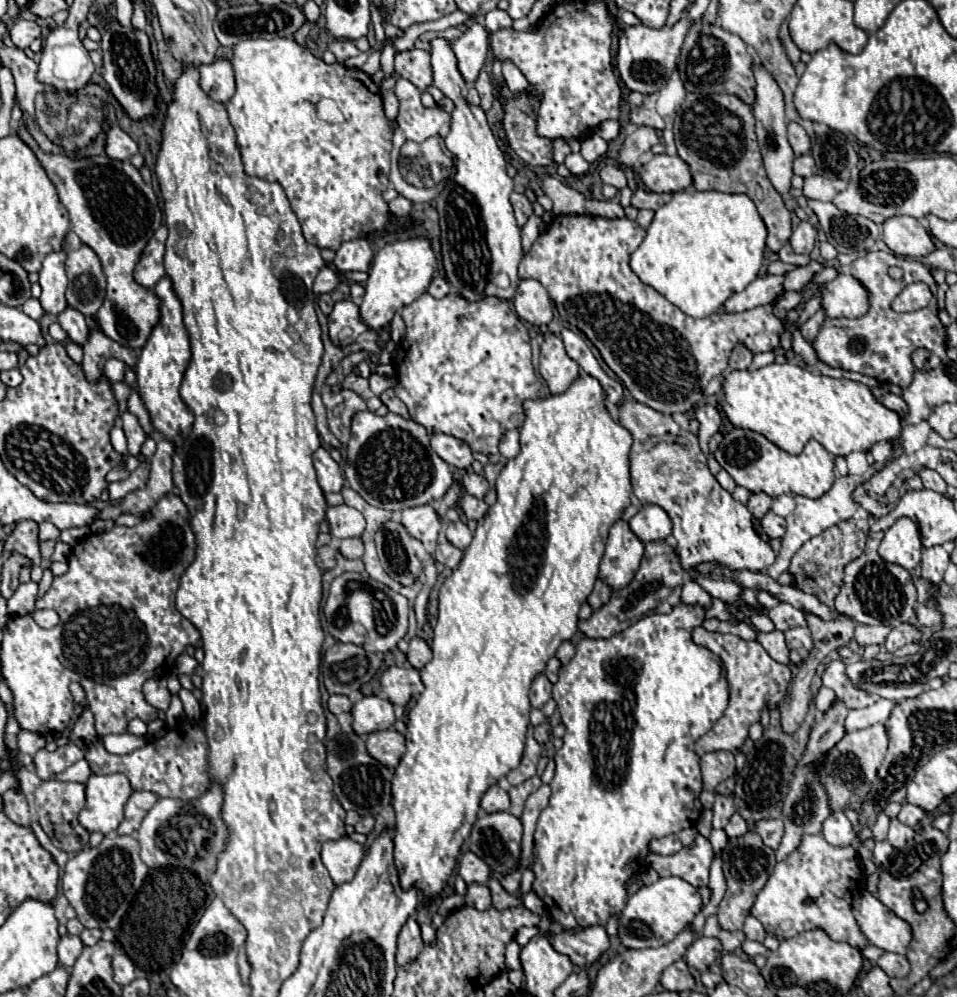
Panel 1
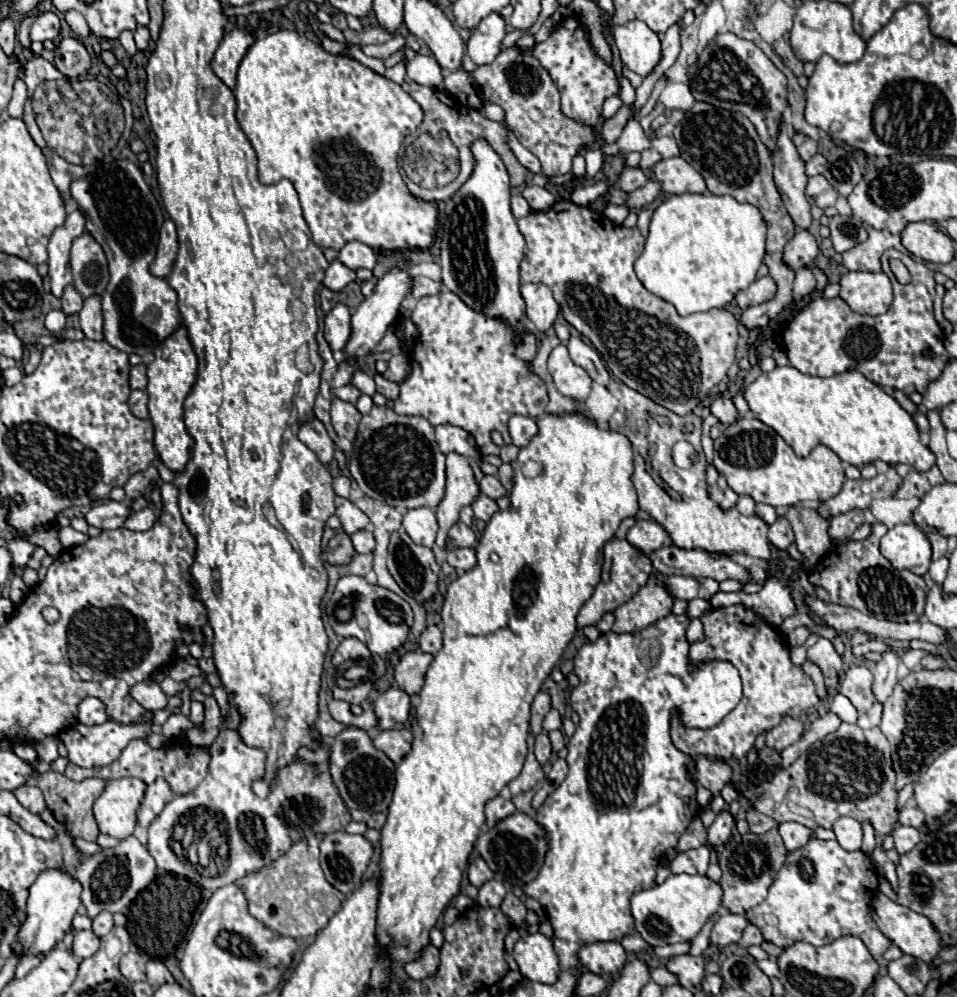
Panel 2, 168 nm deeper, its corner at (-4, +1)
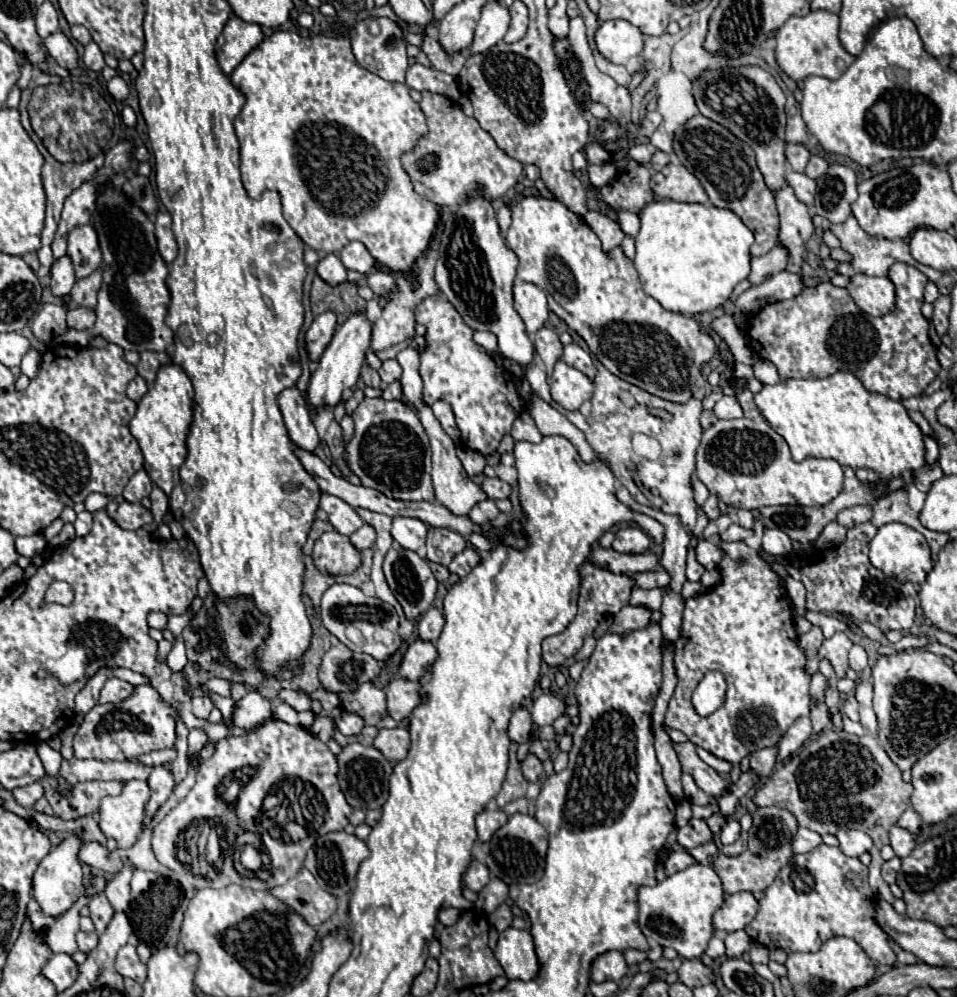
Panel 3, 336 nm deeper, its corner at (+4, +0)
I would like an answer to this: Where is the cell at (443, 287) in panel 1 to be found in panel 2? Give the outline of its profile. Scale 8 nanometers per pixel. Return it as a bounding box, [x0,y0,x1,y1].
[411,276,441,300]

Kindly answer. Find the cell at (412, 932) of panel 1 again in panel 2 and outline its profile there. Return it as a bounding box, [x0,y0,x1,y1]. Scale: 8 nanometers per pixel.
[405,944,439,980]

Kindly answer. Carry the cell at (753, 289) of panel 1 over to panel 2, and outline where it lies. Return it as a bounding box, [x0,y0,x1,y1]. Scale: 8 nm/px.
[735,276,777,310]

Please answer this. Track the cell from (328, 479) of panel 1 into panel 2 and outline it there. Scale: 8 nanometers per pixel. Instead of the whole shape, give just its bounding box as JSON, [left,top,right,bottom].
[299,418,335,462]

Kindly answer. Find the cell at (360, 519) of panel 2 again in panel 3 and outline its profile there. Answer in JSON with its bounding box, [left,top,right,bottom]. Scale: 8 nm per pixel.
[321,493,363,535]

